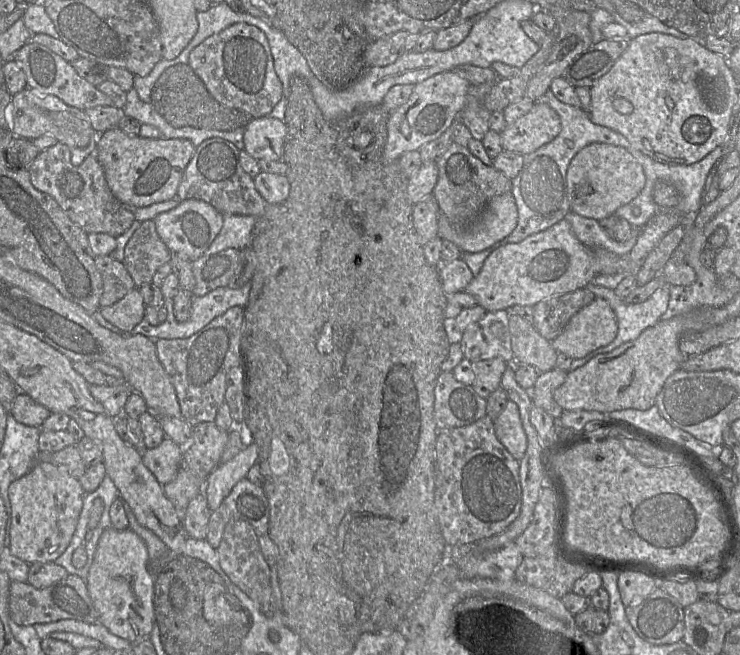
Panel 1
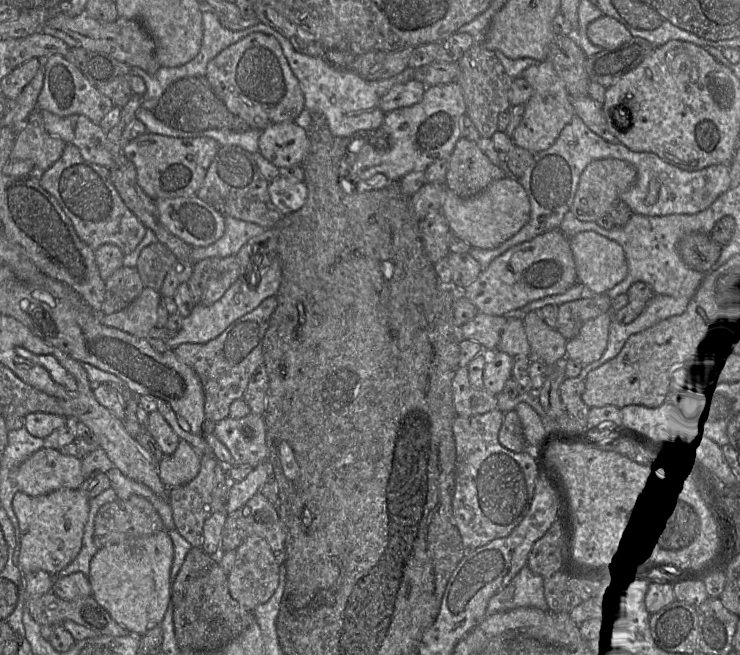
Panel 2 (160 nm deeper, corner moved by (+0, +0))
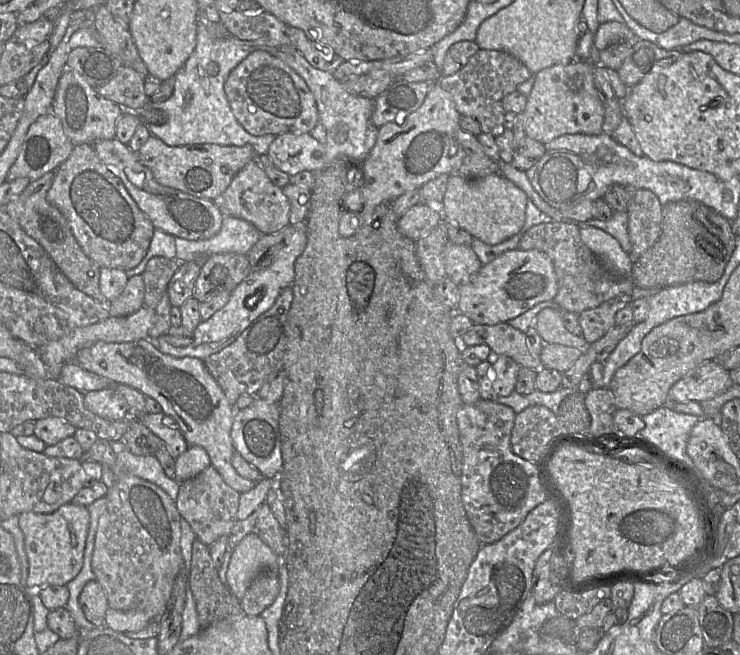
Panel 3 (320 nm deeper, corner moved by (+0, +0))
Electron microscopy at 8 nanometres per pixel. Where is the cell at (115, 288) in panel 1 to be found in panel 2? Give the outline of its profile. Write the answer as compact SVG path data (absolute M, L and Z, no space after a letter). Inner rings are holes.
M123 265L105 281L105 298L99 313L112 314L130 305L142 292L144 285L132 265Z

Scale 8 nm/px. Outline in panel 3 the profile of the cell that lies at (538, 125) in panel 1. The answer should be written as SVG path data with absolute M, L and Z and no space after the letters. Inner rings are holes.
M574 60L545 68L534 75L534 84L523 111L527 137L545 145L564 134L603 133L604 107L595 87L594 67L589 61Z

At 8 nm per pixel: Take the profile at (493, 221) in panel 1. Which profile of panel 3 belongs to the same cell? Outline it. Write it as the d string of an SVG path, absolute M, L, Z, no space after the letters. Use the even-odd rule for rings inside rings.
M458 173L450 175L441 202L443 217L466 230L473 238L489 245L499 244L517 234L524 222L528 198L512 181L500 173L468 179Z

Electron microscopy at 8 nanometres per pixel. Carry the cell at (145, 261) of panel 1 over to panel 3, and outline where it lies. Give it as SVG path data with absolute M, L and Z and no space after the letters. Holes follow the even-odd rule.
M162 256L152 257L142 273L144 279L144 306L155 309L167 291L168 283L180 262Z

